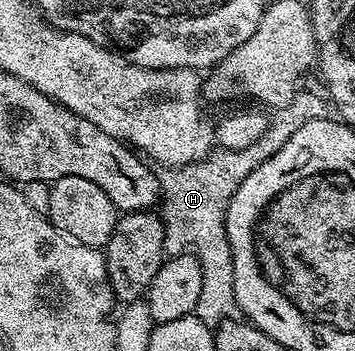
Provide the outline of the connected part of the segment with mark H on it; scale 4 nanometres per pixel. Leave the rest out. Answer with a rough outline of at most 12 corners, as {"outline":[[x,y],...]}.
{"outline":[[297,91],[250,146],[159,173],[166,240],[195,256],[194,314],[242,316],[226,210],[238,186],[329,101]]}

